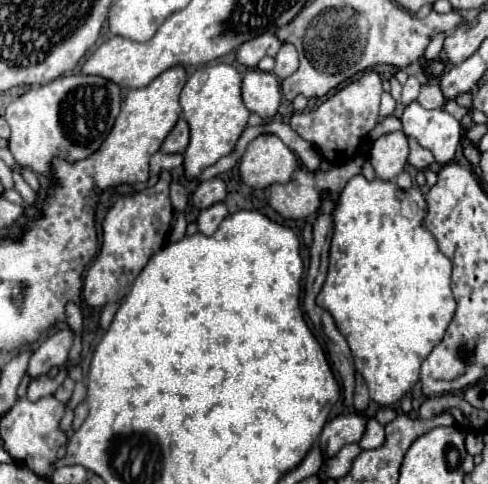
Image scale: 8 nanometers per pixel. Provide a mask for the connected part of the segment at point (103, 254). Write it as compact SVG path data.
M162 172L156 186L146 188L132 196L118 198L116 204L106 214L102 222L102 230L104 230L102 250L96 256L94 264L90 266L82 290L86 304L90 304L92 308L102 308L108 302L116 302L124 298L130 292L130 286L134 284L136 276L140 274L138 270L142 270L150 260L150 256L166 244L168 226L172 220L170 214L174 214L168 198L170 180L172 180L170 172Z

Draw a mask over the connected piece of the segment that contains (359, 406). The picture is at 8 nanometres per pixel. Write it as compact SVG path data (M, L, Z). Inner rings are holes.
M359 373L355 375L355 394L353 399L353 406L357 412L364 412L370 402L367 386L364 382L364 378Z

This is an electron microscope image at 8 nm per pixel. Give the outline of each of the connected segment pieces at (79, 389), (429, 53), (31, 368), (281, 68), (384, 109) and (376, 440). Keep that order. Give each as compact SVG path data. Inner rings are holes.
M76 382L76 388L74 388L74 394L72 394L72 398L68 400L68 408L76 408L82 400L86 398L86 384L84 382Z
M439 33L438 35L436 35L427 46L423 57L427 60L438 58L446 36L447 35L445 33Z
M62 330L62 332L56 332L54 336L50 336L48 340L44 340L30 358L30 364L26 370L30 374L30 378L40 378L40 376L48 374L48 370L54 366L64 366L64 362L68 358L68 350L72 346L72 338L74 338L74 334L70 330Z
M282 44L282 50L278 50L278 54L276 54L274 74L278 78L288 78L296 70L298 70L298 52L296 52L296 48L292 44Z
M384 92L382 94L382 102L380 102L380 116L382 118L390 116L394 112L394 108L396 108L396 100L390 96L390 92Z
M370 418L368 426L366 426L366 432L364 432L364 436L358 444L364 450L372 450L372 448L382 446L382 442L384 442L384 426L376 418Z

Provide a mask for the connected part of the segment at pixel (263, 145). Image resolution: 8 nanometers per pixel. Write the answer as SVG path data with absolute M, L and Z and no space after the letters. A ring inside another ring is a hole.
M266 134L266 136L254 138L248 144L244 156L240 158L240 176L252 188L268 188L268 186L272 186L276 182L286 184L292 178L292 172L296 168L298 168L296 154L274 134Z

